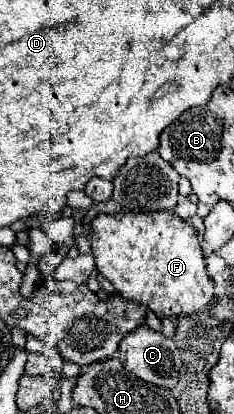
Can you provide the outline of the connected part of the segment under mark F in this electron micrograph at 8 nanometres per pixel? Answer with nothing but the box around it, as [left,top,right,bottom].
[87,210,213,318]

